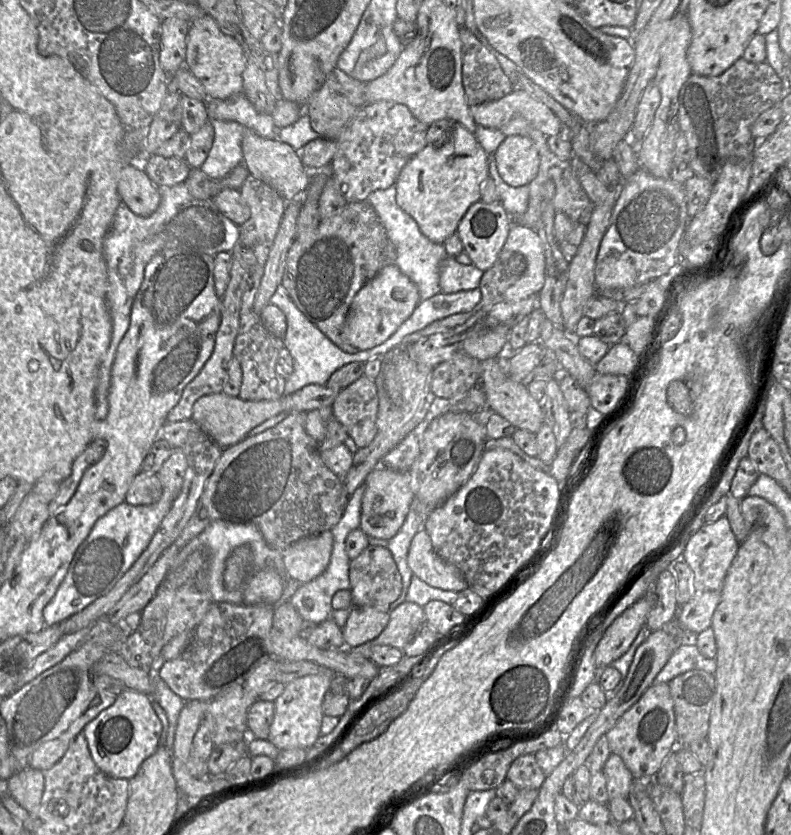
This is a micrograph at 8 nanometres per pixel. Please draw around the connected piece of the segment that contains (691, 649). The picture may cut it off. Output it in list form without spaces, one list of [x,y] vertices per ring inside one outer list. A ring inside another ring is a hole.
[[[675,620],[673,621],[676,625],[680,627],[680,630],[682,633],[685,633],[685,635],[688,638],[688,641],[685,644],[682,644],[680,647],[678,647],[673,654],[671,655],[670,659],[666,663],[666,665],[660,670],[660,672],[656,675],[653,684],[659,684],[659,683],[668,683],[670,680],[675,678],[678,675],[684,674],[691,670],[703,670],[705,672],[708,672],[710,674],[714,674],[717,668],[716,660],[715,658],[710,659],[704,657],[698,650],[696,644],[696,636],[698,634],[692,634],[685,631]]]

